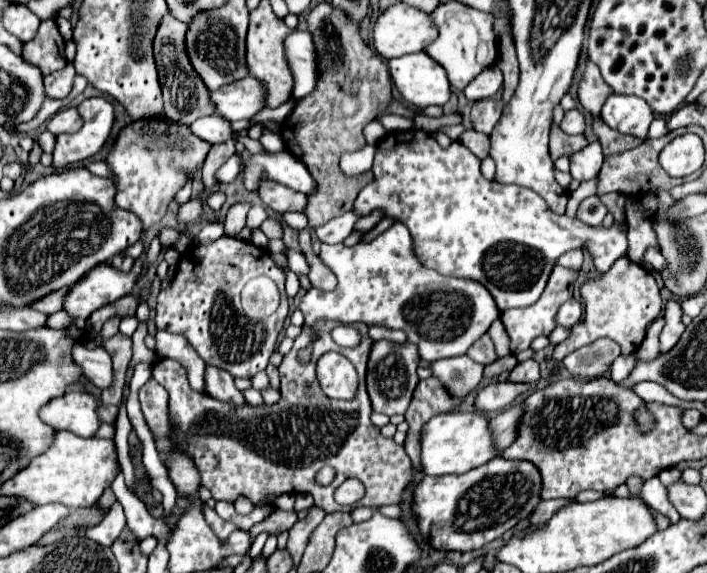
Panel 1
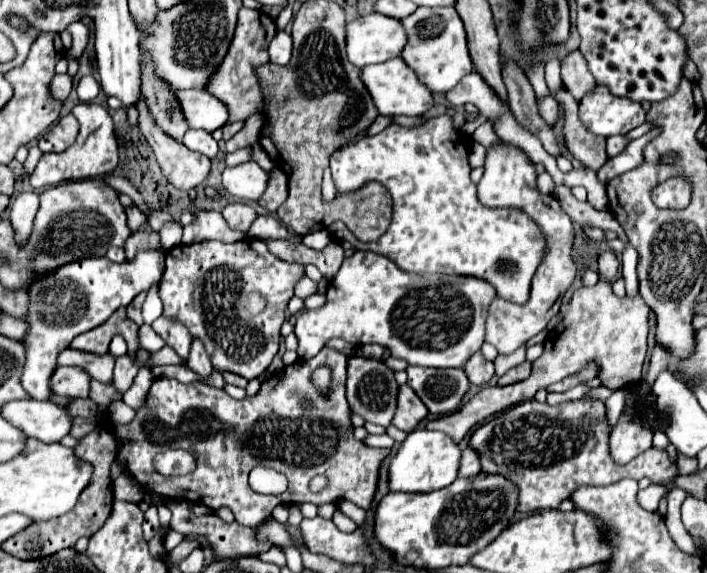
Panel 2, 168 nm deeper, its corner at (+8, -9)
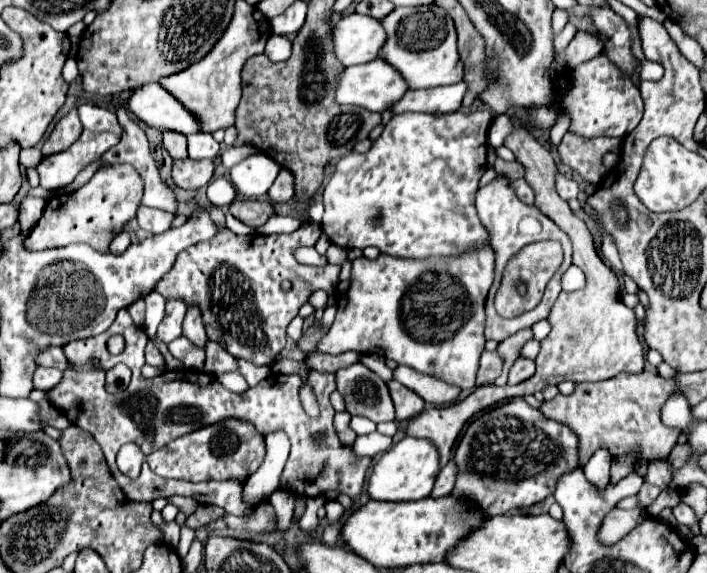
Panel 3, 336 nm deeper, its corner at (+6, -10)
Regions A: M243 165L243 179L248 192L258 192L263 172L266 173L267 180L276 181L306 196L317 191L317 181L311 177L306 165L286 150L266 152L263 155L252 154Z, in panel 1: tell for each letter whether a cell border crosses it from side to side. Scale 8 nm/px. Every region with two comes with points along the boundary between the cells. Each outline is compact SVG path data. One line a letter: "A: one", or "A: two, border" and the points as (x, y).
A: one

